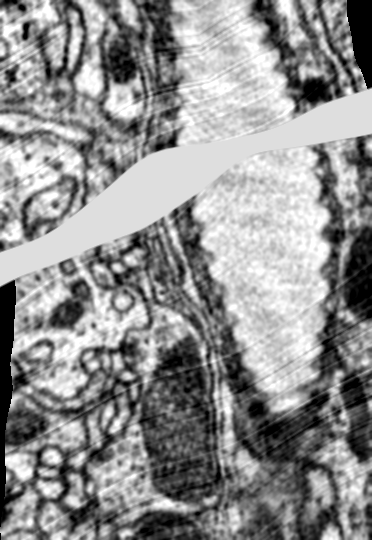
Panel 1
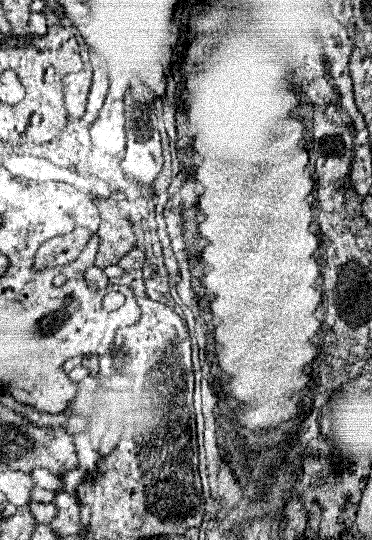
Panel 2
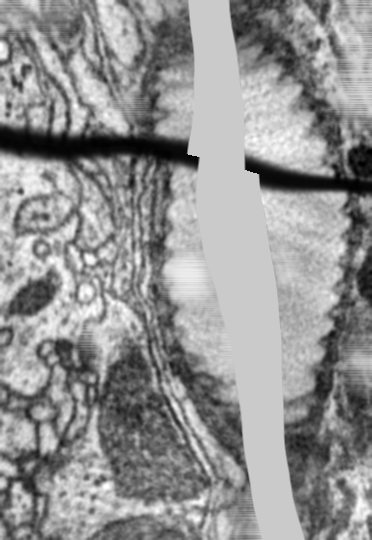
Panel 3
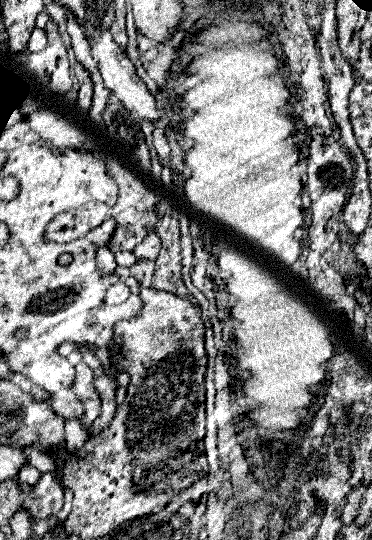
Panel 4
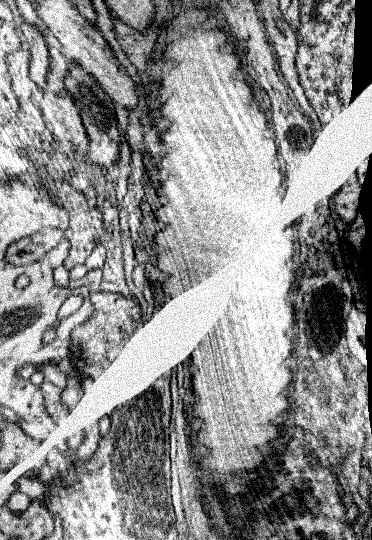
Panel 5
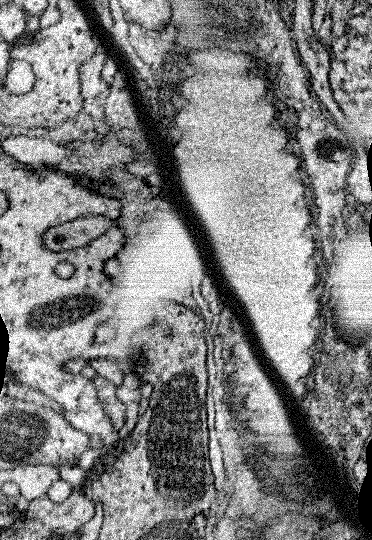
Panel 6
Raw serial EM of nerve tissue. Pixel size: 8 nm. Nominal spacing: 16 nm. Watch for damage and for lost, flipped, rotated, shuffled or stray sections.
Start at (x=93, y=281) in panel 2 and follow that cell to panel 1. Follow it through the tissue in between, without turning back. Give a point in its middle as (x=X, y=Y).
(x=102, y=274)

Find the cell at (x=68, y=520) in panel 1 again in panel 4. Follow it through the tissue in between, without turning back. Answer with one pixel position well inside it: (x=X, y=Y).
(x=22, y=522)

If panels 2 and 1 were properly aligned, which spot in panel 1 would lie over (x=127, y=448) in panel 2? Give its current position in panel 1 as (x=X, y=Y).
(x=135, y=431)

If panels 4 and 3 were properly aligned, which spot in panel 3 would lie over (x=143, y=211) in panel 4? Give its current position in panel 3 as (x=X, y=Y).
(x=104, y=219)

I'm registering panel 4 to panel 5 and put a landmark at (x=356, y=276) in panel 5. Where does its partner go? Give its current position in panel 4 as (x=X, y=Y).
(x=369, y=302)

